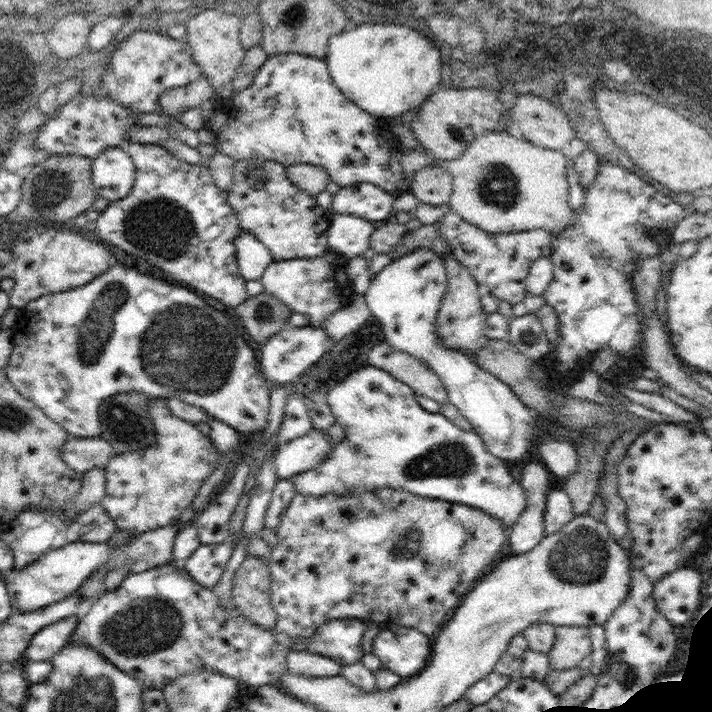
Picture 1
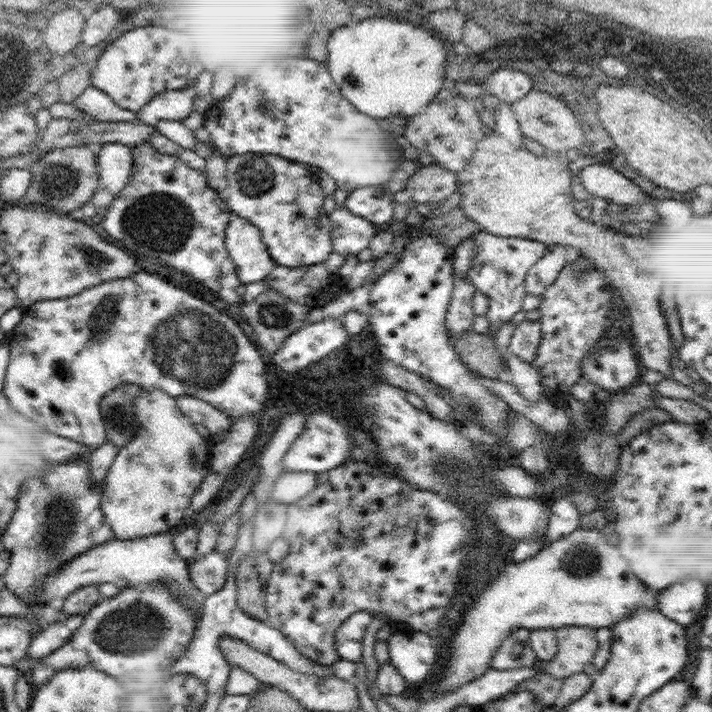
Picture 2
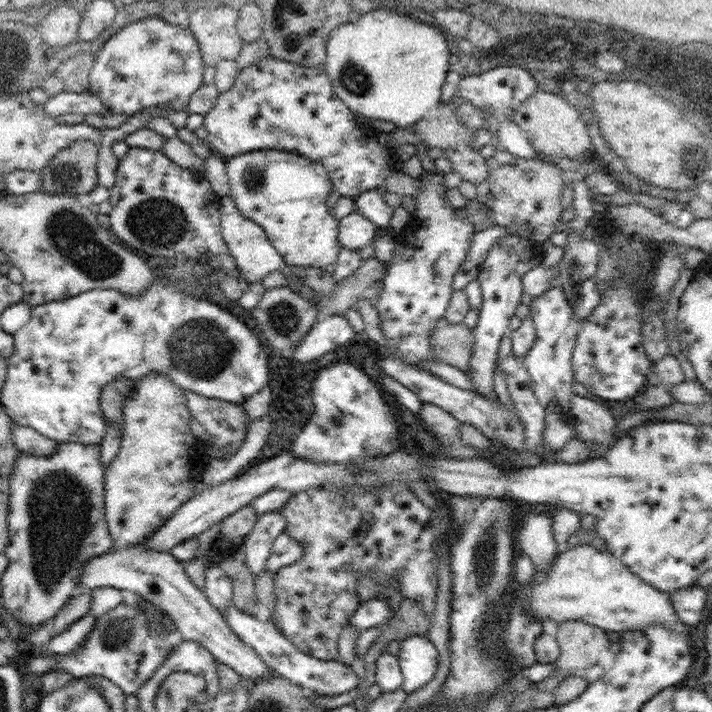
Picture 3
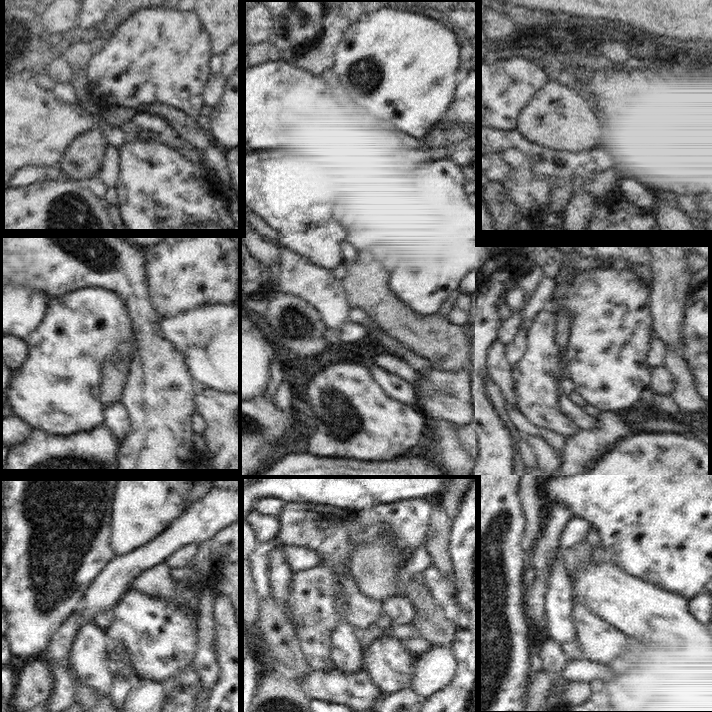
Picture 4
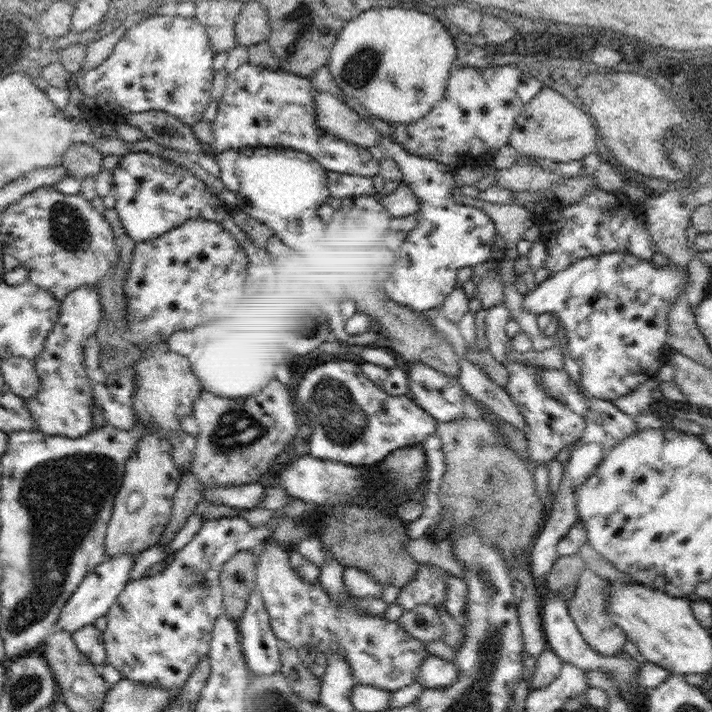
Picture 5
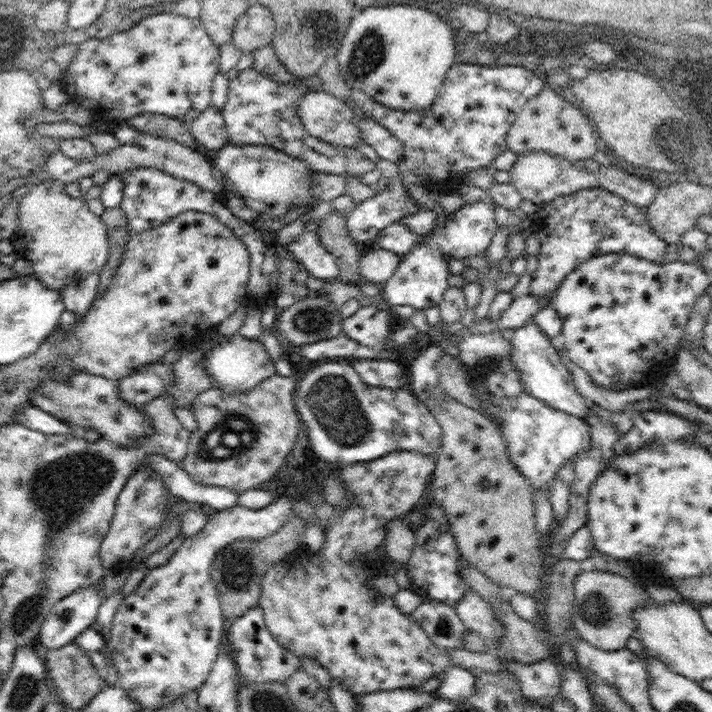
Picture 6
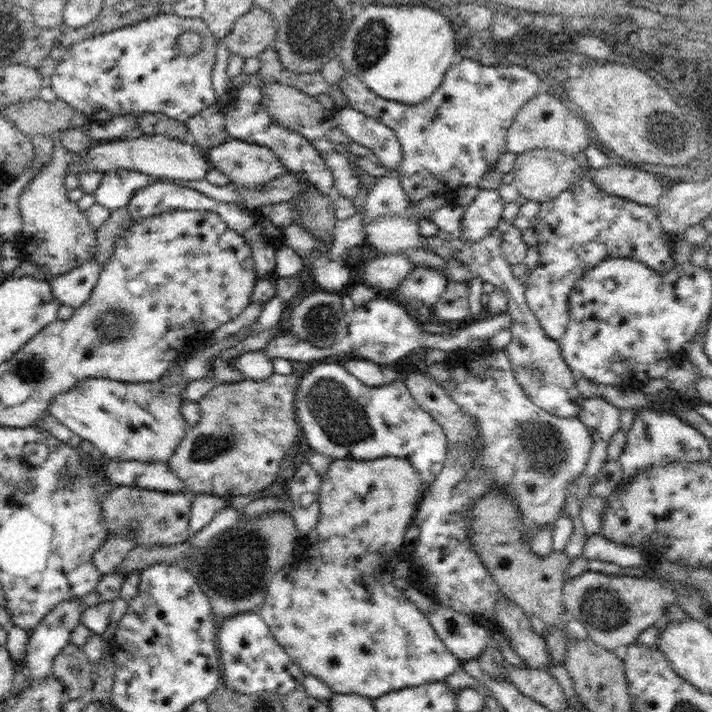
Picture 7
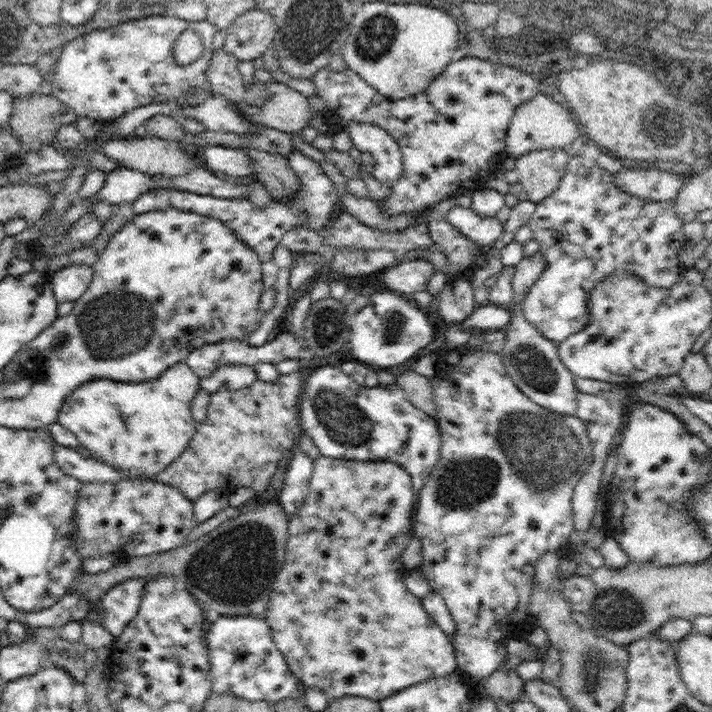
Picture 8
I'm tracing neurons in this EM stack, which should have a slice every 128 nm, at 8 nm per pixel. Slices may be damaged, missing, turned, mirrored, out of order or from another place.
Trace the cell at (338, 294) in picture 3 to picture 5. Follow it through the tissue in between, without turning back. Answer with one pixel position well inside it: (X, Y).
(414, 337)

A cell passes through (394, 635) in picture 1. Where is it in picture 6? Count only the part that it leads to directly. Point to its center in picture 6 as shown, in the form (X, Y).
(457, 685)

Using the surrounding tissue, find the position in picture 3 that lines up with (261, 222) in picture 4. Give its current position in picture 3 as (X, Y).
(253, 221)

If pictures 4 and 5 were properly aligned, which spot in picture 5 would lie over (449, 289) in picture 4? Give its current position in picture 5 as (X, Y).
(445, 288)

